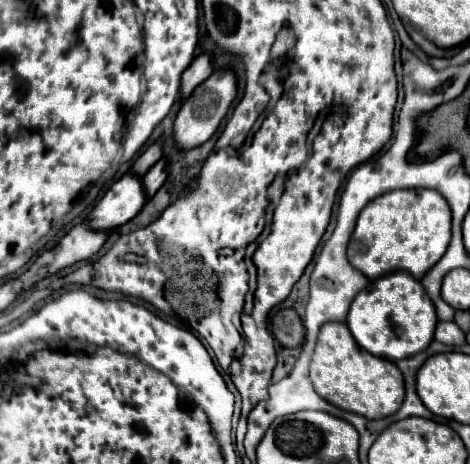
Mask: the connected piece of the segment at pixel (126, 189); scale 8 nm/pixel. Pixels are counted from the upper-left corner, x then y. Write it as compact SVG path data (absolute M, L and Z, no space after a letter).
M127 173L107 189L85 221L89 223L91 231L113 231L131 221L141 211L145 201L147 197L141 189L141 177Z

